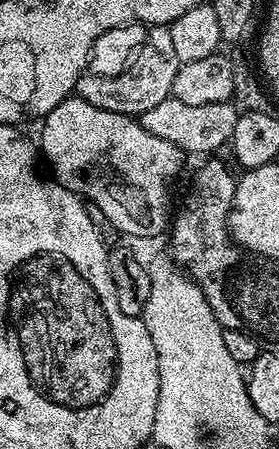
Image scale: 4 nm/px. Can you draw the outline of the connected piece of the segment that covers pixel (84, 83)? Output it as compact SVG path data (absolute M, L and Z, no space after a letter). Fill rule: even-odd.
M153 25L148 28L145 42L138 48L132 62L121 75L97 76L86 73L77 82L75 95L76 98L95 105L95 109L139 117L147 113L147 109L159 105L159 101L172 96L175 73L179 73L181 65L168 26Z

